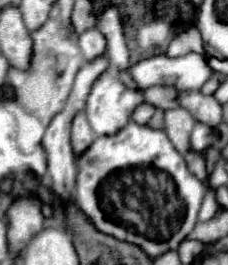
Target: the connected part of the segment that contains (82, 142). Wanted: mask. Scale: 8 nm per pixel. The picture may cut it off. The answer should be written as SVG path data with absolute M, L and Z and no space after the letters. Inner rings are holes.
M78 111L78 115L72 119L72 147L76 157L90 147L90 143L96 139L96 135L90 129L90 123L86 119L86 111Z

